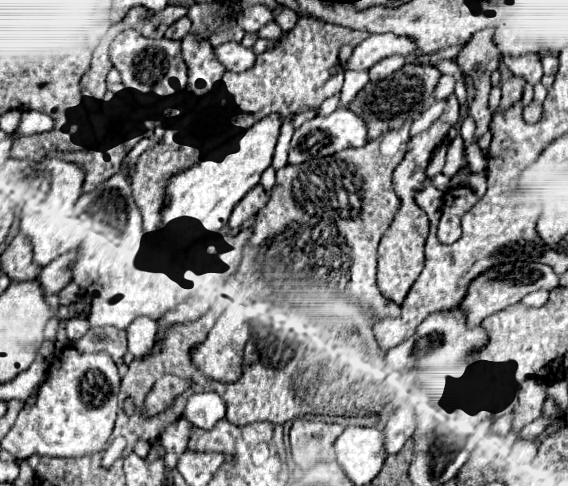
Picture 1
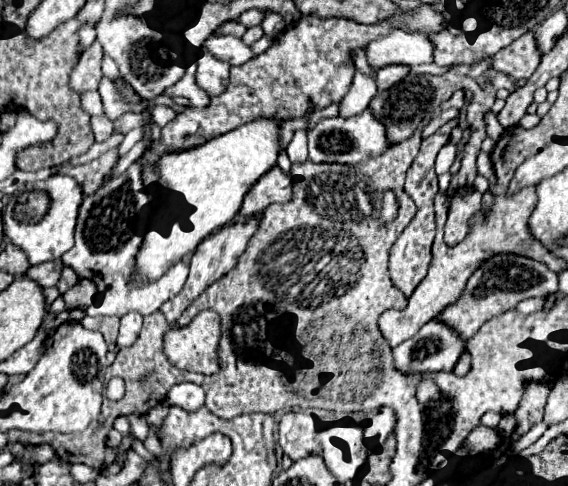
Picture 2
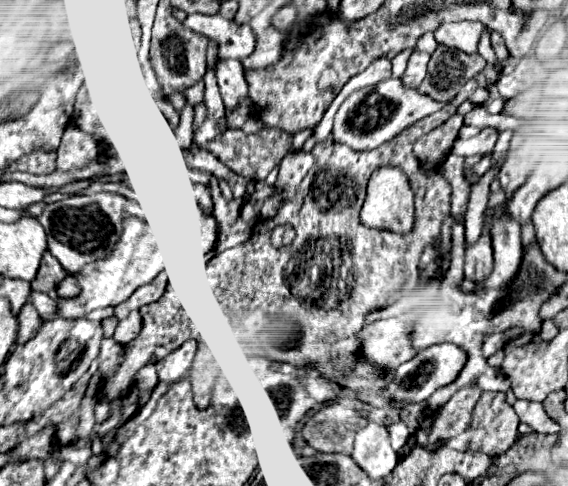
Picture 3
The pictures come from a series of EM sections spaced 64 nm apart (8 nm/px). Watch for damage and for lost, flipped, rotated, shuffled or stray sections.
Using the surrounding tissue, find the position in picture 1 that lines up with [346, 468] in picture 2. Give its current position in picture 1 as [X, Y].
[356, 477]

